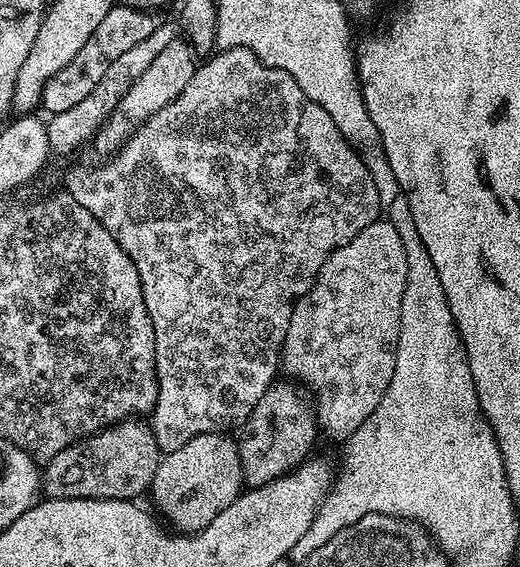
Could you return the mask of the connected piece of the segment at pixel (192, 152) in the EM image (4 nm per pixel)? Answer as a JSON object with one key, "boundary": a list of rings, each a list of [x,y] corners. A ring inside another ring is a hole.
{"boundary":[[[244,47],[223,49],[207,57],[195,69],[188,88],[184,88],[184,92],[180,92],[180,96],[176,96],[172,104],[149,118],[122,145],[117,154],[103,162],[106,163],[95,170],[72,171],[66,178],[64,190],[84,208],[88,208],[92,216],[96,216],[98,223],[118,241],[122,251],[138,269],[144,304],[148,308],[148,316],[154,329],[154,367],[158,377],[158,395],[150,423],[159,450],[162,453],[175,451],[195,436],[228,432],[238,425],[245,425],[249,421],[252,408],[260,404],[260,396],[264,396],[264,392],[279,377],[282,345],[295,304],[310,291],[331,252],[348,244],[348,240],[368,228],[368,224],[379,221],[380,207],[376,186],[365,162],[359,151],[337,130],[332,116],[320,104],[309,99],[287,71],[266,66],[252,51]],[[272,218],[296,222],[292,246],[284,248],[284,242],[276,242],[278,246],[264,246],[264,242],[260,242],[262,232],[270,232]]]}

